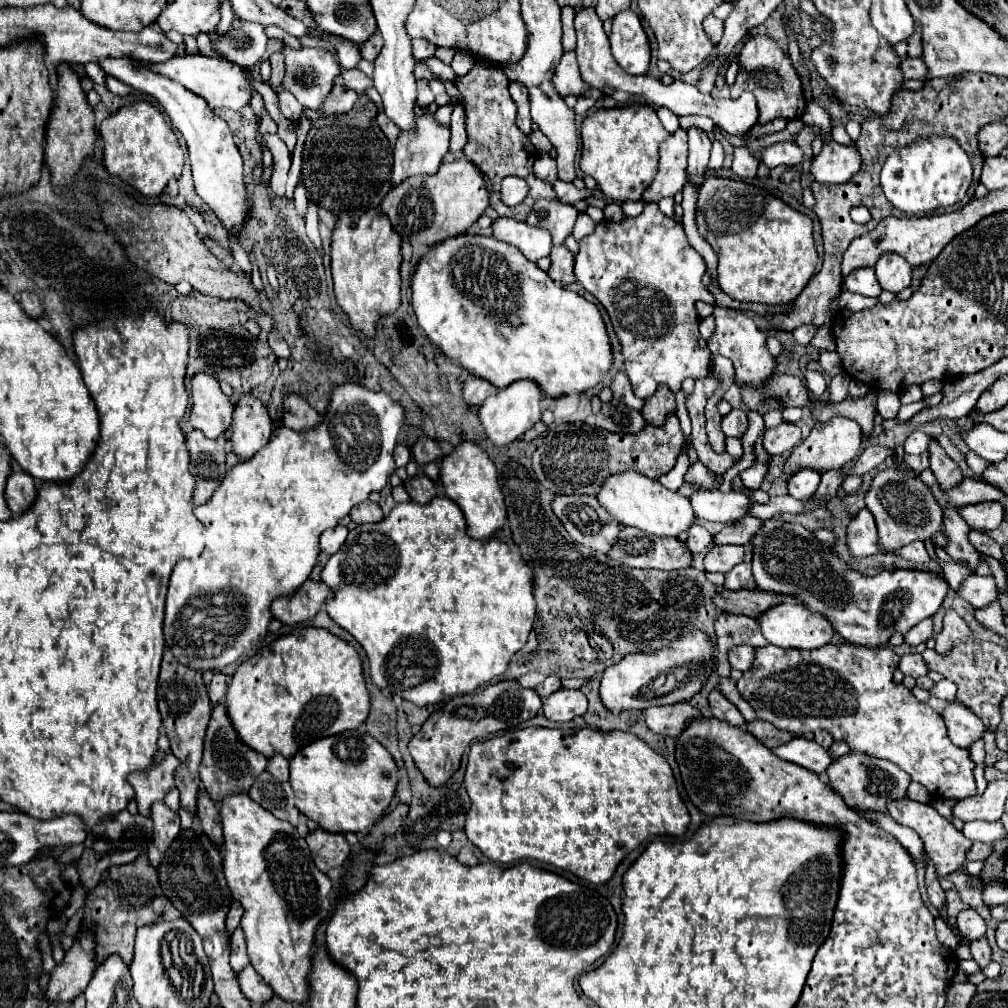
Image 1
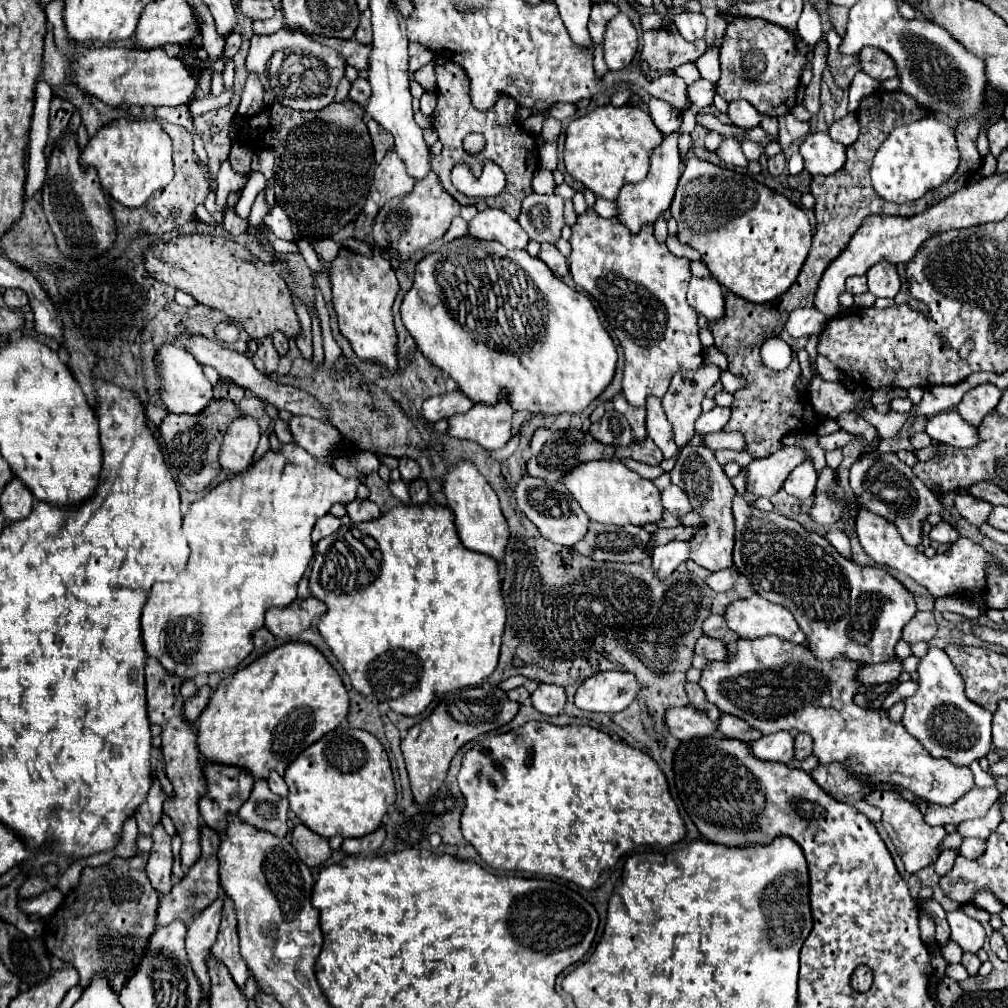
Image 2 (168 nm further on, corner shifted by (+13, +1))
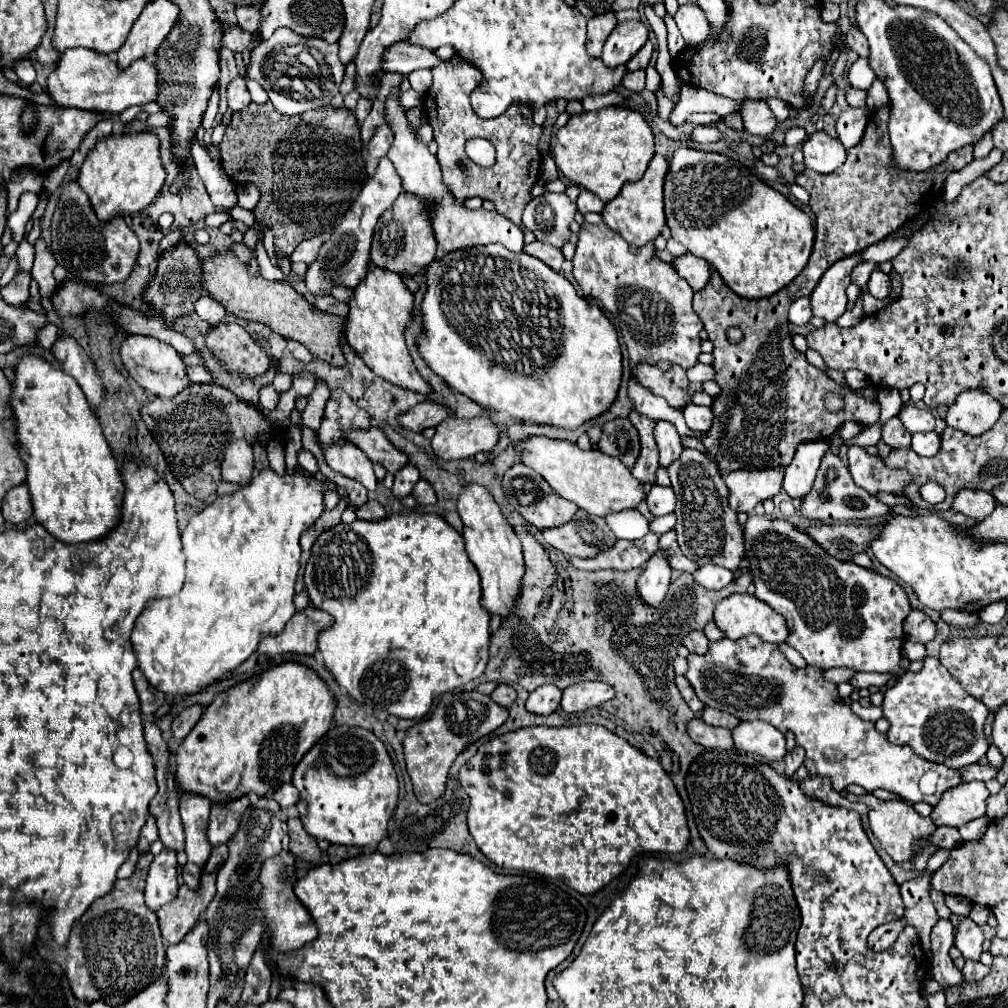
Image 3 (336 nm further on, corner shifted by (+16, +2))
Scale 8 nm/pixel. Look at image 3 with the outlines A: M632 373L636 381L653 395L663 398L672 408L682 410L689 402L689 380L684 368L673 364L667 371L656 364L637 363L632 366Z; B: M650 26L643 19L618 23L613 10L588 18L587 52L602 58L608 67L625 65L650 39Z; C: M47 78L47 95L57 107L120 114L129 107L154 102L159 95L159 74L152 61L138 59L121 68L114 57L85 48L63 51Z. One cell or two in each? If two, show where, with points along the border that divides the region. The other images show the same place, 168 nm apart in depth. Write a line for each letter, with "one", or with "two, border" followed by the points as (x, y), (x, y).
A: one
B: two, border (618, 23), (605, 39), (601, 50), (601, 57)
C: one

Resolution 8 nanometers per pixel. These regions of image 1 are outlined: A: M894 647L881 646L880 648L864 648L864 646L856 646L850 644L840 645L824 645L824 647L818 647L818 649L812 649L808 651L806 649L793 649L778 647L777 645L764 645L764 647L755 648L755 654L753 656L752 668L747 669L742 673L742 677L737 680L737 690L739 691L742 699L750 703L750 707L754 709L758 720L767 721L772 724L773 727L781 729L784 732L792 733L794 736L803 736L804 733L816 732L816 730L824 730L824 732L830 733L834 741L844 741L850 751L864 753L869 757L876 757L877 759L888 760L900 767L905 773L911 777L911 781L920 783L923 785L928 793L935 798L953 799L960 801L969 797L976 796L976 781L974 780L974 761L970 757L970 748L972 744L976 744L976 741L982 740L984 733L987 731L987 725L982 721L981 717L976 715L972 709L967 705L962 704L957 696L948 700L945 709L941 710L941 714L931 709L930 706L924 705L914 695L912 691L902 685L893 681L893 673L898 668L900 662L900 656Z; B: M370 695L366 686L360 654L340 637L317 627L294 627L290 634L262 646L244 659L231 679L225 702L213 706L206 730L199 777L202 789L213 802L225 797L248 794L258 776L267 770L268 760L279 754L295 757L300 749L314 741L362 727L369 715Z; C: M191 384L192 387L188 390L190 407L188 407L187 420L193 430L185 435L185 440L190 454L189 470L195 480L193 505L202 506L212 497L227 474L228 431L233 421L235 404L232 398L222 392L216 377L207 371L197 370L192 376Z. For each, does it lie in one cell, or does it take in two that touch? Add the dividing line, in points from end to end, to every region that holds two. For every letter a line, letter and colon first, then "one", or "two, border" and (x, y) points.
A: two, border (941, 714), (947, 737), (954, 744), (968, 750)
B: two, border (224, 703), (225, 713), (238, 737), (250, 748), (263, 754), (268, 759)
C: two, border (193, 429), (198, 428), (210, 438), (216, 438), (221, 433), (227, 433)

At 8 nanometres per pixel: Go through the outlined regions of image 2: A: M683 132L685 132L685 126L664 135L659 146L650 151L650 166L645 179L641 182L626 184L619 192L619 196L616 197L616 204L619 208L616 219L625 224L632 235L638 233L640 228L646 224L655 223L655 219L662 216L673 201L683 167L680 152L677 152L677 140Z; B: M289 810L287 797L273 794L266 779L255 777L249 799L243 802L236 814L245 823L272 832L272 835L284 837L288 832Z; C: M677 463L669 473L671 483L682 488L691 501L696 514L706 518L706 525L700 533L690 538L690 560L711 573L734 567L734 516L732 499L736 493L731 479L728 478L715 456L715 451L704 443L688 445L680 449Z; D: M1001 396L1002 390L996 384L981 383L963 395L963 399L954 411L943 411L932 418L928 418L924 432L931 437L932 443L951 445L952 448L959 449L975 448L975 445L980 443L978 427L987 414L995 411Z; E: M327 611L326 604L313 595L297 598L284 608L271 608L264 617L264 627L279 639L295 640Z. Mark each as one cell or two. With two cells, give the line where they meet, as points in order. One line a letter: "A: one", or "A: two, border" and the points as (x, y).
A: one
B: one
C: one
D: two, border (954, 410), (969, 423), (978, 426)
E: one

